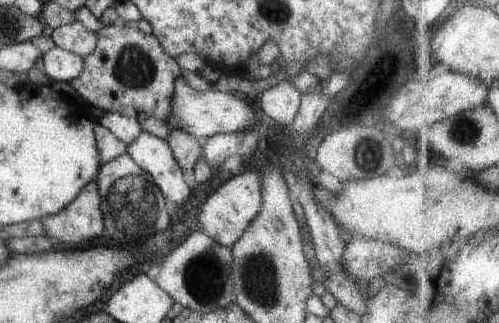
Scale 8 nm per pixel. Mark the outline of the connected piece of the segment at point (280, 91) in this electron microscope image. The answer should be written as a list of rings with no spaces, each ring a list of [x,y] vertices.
[[[280,80],[277,84],[262,91],[260,109],[272,121],[288,127],[298,111],[300,95],[301,93],[292,83]]]

